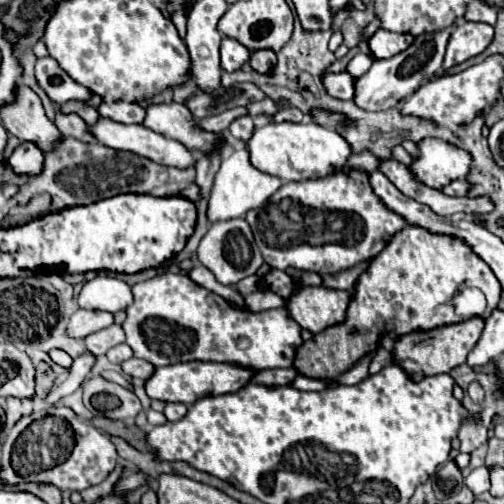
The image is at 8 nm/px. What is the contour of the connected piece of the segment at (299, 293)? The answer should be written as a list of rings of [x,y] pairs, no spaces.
[[[299,287],[285,303],[287,313],[301,329],[313,335],[325,331],[327,327],[345,323],[347,309],[353,299],[353,289],[329,289],[329,287]]]

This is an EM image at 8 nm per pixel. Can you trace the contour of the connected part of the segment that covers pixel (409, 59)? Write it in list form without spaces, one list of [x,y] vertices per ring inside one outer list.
[[[455,25],[445,27],[443,31],[433,31],[431,35],[417,35],[411,47],[407,47],[399,55],[373,61],[371,69],[355,81],[355,103],[367,111],[397,107],[403,99],[407,99],[407,95],[411,95],[411,91],[415,91],[415,87],[419,87],[419,83],[423,83],[423,79],[431,79],[431,75],[439,75],[443,71],[441,63],[453,29]]]

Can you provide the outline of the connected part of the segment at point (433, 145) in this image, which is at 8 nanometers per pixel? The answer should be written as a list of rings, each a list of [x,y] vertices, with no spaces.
[[[425,137],[417,143],[417,155],[409,165],[413,177],[437,191],[443,191],[451,181],[465,179],[471,173],[473,157],[457,145],[443,139]]]

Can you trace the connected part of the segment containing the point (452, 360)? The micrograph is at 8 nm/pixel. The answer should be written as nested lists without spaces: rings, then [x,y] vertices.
[[[471,317],[461,323],[435,327],[431,331],[411,331],[407,335],[399,335],[393,343],[393,349],[391,349],[393,363],[397,367],[401,367],[415,383],[425,377],[449,373],[453,367],[459,367],[467,361],[467,355],[475,347],[475,343],[479,341],[481,331],[483,331],[483,319]]]

